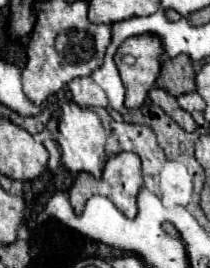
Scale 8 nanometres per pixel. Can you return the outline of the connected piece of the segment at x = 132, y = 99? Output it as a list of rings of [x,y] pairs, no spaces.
[[[142,34],[142,36],[134,36],[128,38],[120,48],[118,48],[118,56],[122,56],[124,52],[132,54],[136,58],[136,64],[132,68],[124,66],[118,62],[118,70],[120,70],[120,78],[122,84],[126,88],[126,106],[142,106],[148,90],[154,86],[160,68],[162,68],[162,52],[164,46],[160,42],[158,36],[154,34]]]

